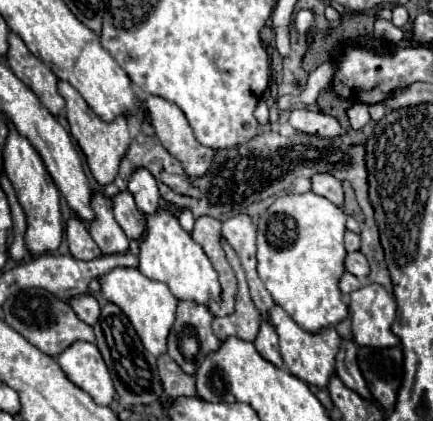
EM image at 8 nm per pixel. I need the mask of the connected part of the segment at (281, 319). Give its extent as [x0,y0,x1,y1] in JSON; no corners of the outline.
[270,307,340,389]

